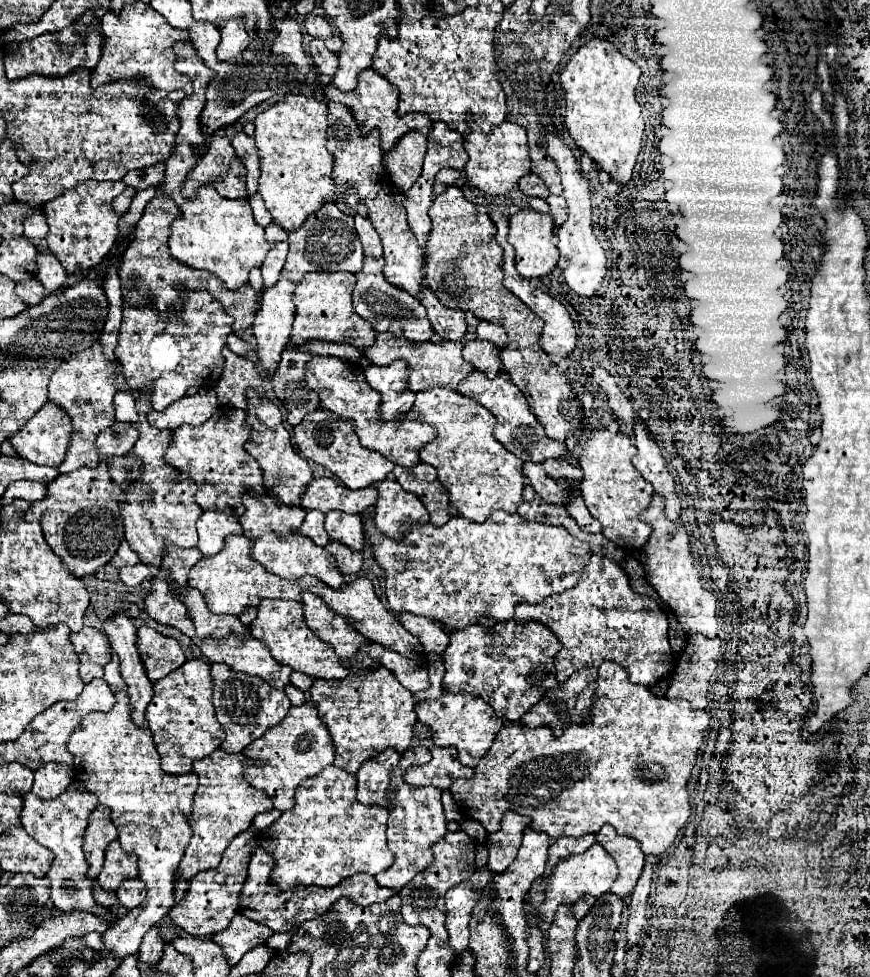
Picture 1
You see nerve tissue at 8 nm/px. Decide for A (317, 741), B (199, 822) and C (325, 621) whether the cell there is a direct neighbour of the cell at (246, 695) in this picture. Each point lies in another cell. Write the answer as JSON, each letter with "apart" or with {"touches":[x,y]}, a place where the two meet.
{"A":{"touches":[267,729]},"B":{"touches":[229,752]},"C":"apart"}

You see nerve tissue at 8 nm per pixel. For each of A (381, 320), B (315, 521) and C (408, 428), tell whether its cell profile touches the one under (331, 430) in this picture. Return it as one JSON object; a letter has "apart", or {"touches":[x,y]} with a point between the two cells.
{"A":"apart","B":"apart","C":{"touches":[357,435]}}

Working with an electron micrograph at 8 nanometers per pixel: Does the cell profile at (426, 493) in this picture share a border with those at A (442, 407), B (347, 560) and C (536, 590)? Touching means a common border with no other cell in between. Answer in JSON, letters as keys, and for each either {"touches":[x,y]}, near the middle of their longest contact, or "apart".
{"A":{"touches":[441,484]},"B":"apart","C":{"touches":[441,525]}}

